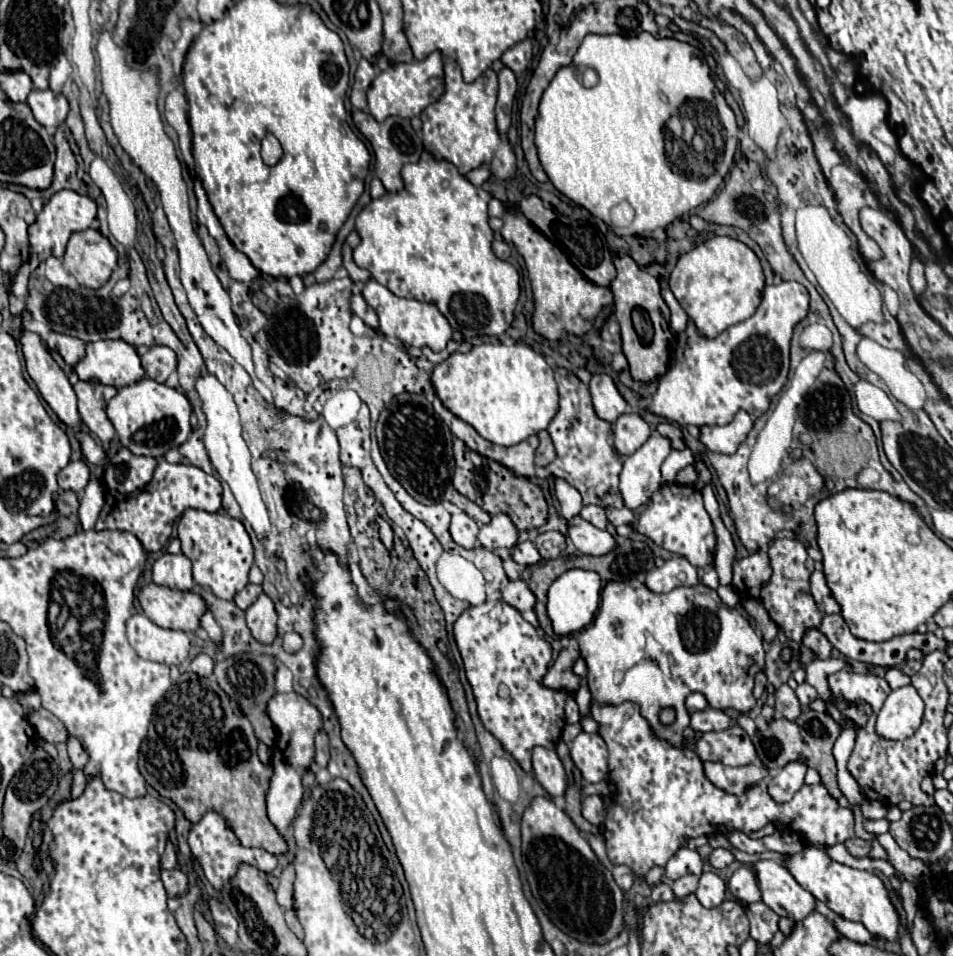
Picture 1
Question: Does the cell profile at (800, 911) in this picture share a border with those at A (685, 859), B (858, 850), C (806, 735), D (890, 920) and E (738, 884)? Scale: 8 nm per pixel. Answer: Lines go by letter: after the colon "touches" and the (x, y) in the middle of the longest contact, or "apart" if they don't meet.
A: apart
B: apart
C: apart
D: touches (798, 882)
E: touches (756, 882)

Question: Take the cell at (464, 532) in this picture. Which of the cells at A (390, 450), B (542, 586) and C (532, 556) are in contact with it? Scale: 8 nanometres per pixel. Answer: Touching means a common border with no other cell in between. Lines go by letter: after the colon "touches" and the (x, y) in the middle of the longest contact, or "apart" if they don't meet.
A: touches (463, 511)
B: apart
C: apart

